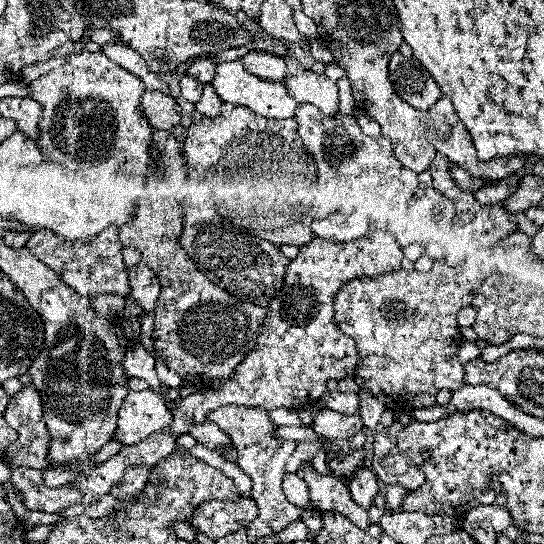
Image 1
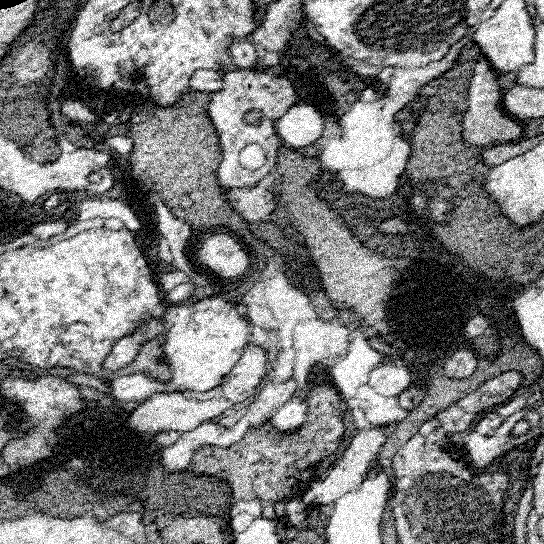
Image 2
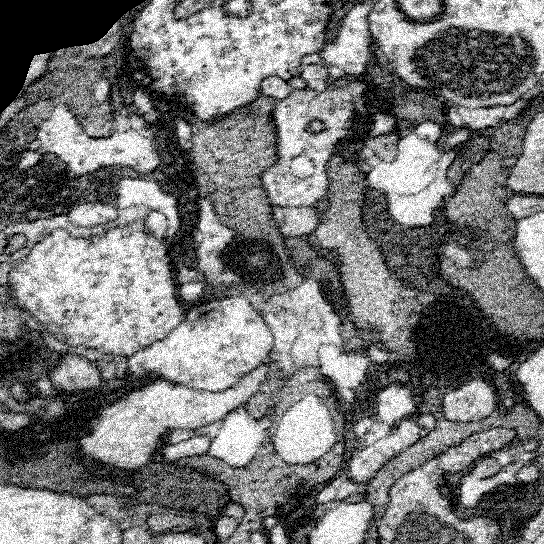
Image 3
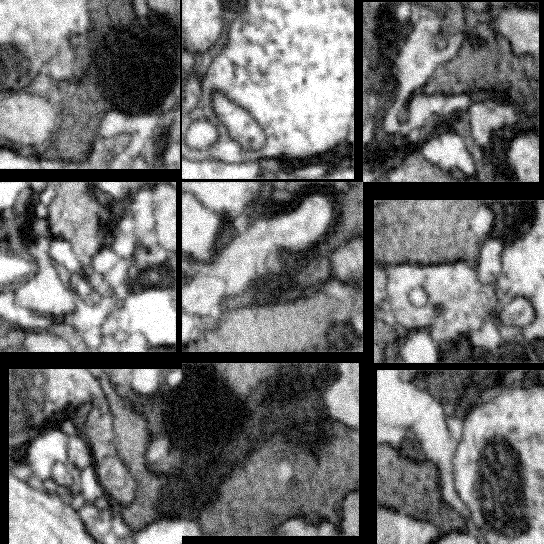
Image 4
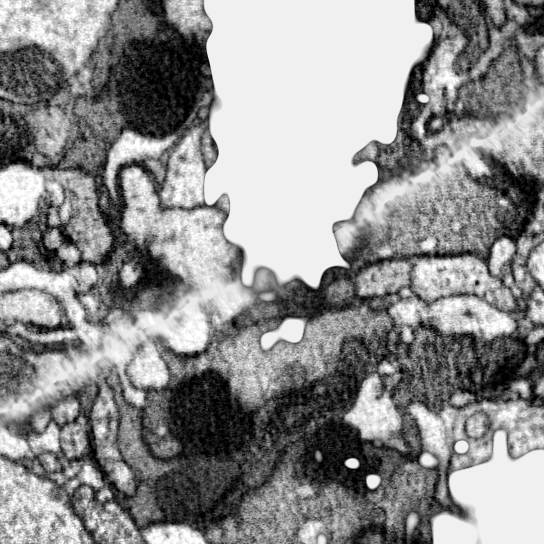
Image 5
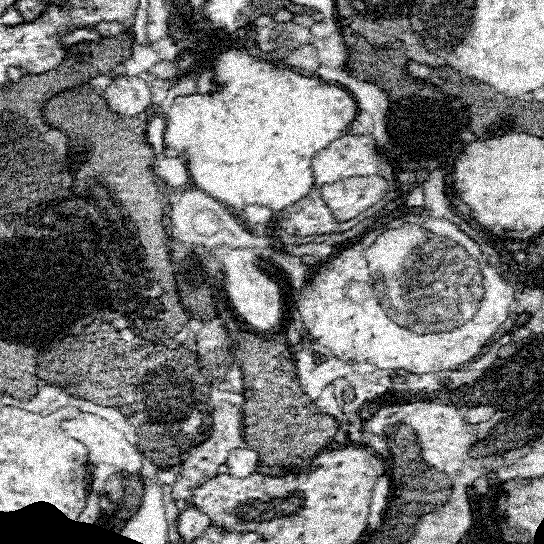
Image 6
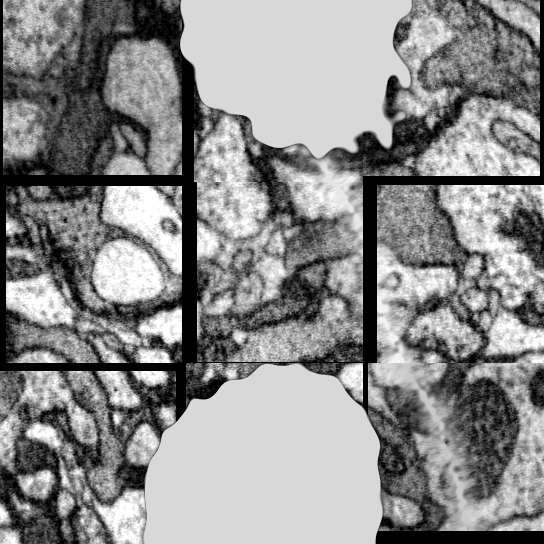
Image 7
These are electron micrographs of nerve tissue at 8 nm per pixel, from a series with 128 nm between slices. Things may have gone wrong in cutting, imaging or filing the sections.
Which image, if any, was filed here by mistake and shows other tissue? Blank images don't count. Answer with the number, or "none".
1

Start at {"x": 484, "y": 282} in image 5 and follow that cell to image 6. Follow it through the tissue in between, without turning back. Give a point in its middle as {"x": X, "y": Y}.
{"x": 203, "y": 462}

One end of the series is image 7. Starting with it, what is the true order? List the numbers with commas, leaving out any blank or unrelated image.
7, 3, 2, 4, 5, 6

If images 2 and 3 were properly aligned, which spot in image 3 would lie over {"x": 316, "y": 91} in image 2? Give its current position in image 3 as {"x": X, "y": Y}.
{"x": 375, "y": 111}

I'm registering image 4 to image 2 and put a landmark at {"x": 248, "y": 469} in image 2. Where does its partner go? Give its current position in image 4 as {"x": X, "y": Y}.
{"x": 81, "y": 188}

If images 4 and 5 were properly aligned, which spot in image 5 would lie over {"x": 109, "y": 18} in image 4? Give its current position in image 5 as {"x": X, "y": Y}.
{"x": 131, "y": 31}

